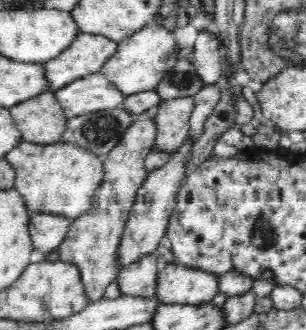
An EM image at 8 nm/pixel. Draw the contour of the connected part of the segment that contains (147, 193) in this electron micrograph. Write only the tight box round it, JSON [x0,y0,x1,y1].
[118,137,192,270]

